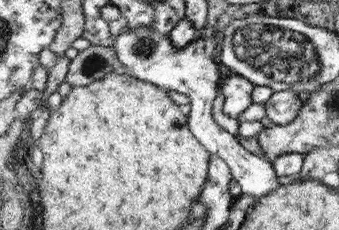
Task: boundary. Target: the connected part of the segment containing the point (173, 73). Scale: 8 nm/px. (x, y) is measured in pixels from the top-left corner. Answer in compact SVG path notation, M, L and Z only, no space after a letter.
M143 25L135 29L125 28L113 47L122 64L122 69L129 68L136 79L156 84L169 91L181 92L189 97L189 107L193 111L193 116L189 117L189 128L192 129L193 136L205 145L210 154L217 154L219 158L223 158L232 178L242 188L242 194L262 197L272 193L281 185L273 163L263 156L249 152L241 145L237 136L227 132L213 119L213 102L217 96L217 87L221 85L219 64L215 63L217 54L220 54L219 46L221 46L221 37L214 38L205 33L185 47L177 47L172 43L169 33L155 31Z

